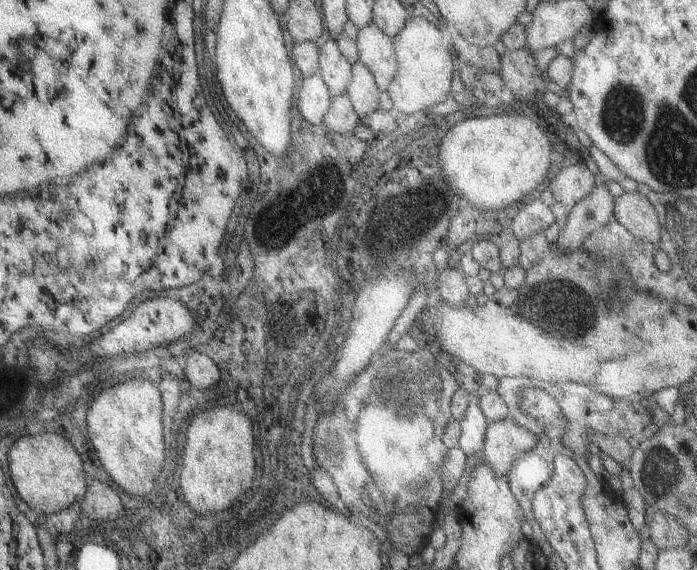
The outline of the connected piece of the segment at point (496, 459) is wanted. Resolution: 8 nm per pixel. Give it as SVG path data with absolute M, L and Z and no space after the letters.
M507 415L501 420L487 423L480 460L491 468L493 476L505 477L513 460L531 450L535 442L537 442L535 434L517 426L513 418Z

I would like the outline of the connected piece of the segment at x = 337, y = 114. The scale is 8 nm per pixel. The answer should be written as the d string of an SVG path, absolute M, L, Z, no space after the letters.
M346 92L337 94L337 96L330 96L329 108L322 118L325 129L329 132L345 134L345 132L353 130L357 120L359 118L357 118Z

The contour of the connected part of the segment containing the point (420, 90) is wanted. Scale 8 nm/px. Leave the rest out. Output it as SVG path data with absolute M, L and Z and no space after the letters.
M423 17L406 20L401 30L390 38L394 50L396 68L386 93L393 107L402 113L412 113L443 102L449 94L453 65L451 54L441 42L439 27L427 22Z

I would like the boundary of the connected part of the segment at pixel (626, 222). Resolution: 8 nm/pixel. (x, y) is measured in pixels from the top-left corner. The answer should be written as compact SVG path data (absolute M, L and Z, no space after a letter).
M623 191L621 196L614 197L612 220L623 226L635 240L657 244L660 239L660 226L655 209L638 191Z

